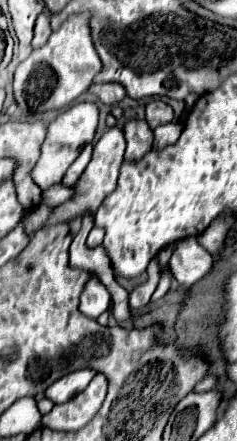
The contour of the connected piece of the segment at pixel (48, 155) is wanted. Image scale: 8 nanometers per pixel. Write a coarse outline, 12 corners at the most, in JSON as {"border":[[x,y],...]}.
{"border":[[99,106],[59,114],[31,176],[39,188],[61,182],[95,136]]}

